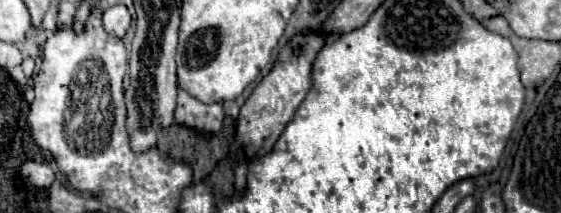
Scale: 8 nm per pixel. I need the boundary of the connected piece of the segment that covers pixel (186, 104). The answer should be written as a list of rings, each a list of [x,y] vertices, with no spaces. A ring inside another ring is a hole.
[[[183,88],[177,90],[175,122],[201,132],[219,132],[223,126],[223,118],[225,114],[221,104],[203,104],[189,96]]]

